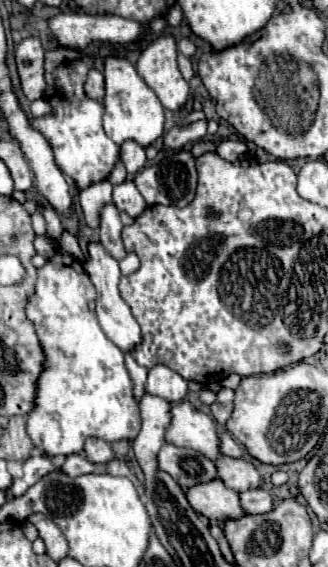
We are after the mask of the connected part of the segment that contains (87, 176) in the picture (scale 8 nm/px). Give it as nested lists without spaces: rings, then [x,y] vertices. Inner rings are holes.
[[[54,48],[46,52],[46,100],[54,106],[52,116],[36,118],[32,126],[46,136],[54,154],[66,154],[66,170],[74,170],[74,182],[80,188],[88,188],[94,182],[102,182],[108,178],[118,154],[120,146],[116,146],[102,128],[104,106],[102,102],[90,100],[84,94],[84,80],[88,70],[92,68],[92,60],[82,52],[68,48]],[[64,58],[64,62],[60,62]]]

